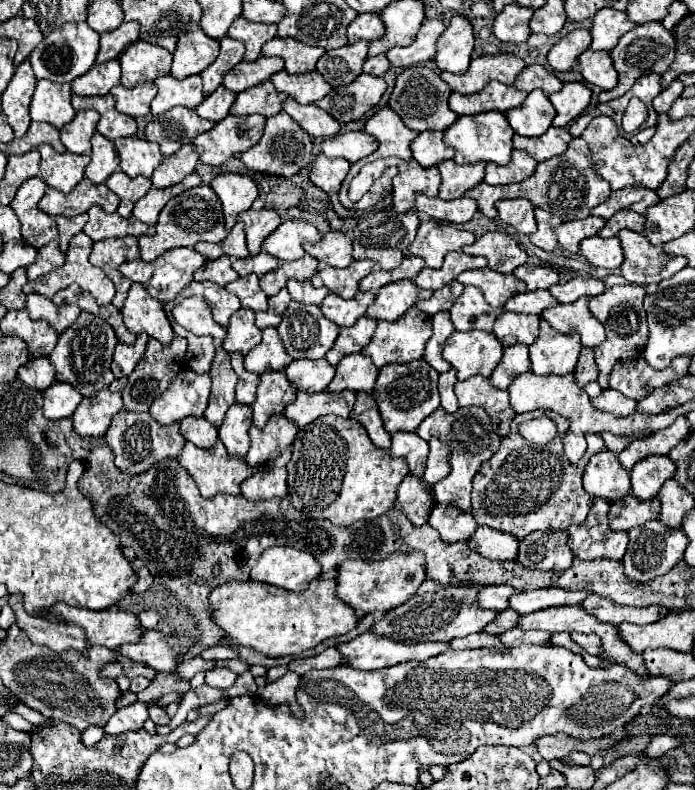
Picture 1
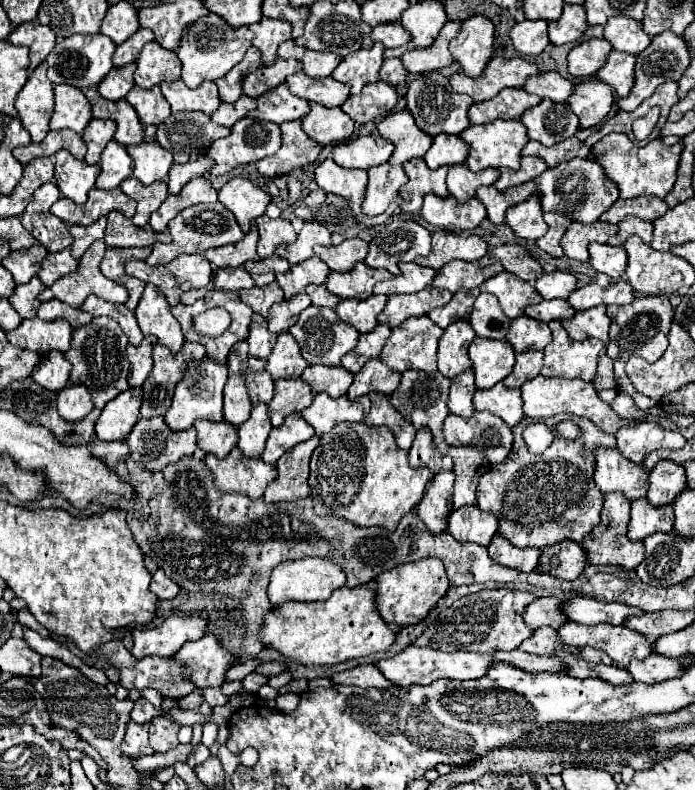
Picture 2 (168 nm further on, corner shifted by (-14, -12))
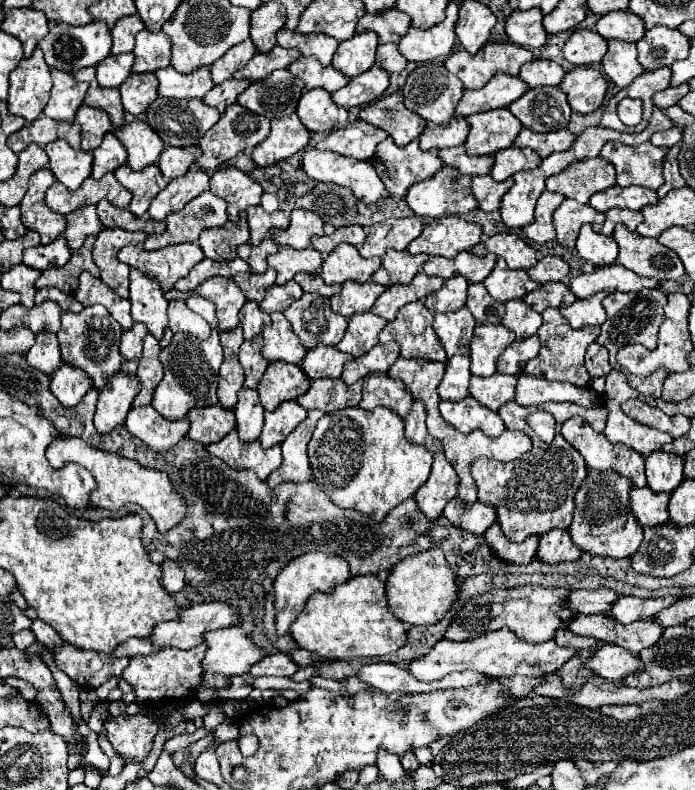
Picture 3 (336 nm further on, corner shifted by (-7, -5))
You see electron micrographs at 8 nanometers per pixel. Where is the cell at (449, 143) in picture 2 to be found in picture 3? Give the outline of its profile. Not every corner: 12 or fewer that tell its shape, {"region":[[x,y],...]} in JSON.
{"region":[[463,117],[445,125],[427,123],[423,151],[463,145],[469,125]]}

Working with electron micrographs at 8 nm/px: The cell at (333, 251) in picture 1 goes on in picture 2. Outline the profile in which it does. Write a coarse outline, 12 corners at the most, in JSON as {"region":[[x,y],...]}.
{"region":[[344,240],[316,246],[316,256],[334,272],[352,270],[368,254],[368,242]]}

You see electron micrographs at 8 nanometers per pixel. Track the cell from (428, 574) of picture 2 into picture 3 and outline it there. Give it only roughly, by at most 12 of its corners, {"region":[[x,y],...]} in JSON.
{"region":[[439,547],[399,561],[387,579],[389,611],[429,625],[457,597]]}

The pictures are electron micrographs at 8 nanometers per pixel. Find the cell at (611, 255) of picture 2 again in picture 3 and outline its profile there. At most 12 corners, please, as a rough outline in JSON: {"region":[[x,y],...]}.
{"region":[[583,225],[577,253],[595,267],[613,265],[617,243]]}

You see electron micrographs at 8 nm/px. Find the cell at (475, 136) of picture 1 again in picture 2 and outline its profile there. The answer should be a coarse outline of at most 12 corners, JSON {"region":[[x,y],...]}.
{"region":[[520,120],[470,126],[468,168],[516,168],[530,140]]}

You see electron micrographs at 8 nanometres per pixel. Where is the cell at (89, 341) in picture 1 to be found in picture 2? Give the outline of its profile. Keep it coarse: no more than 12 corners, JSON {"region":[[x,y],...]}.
{"region":[[108,316],[72,332],[70,382],[96,408],[128,390],[128,338]]}

